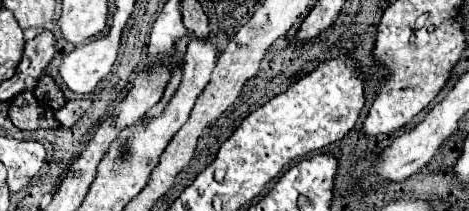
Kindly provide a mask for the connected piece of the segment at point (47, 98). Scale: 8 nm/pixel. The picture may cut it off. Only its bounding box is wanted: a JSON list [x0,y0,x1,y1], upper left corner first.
[33,76,67,110]

